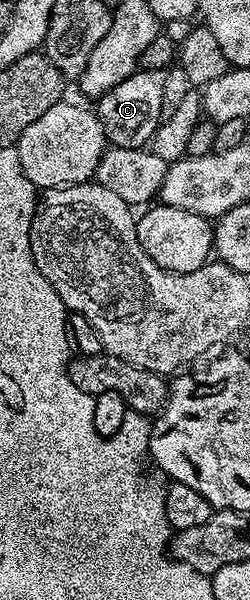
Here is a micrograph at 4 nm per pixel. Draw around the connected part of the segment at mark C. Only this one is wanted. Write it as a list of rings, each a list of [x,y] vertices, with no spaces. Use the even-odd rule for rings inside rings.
[[[137,69],[122,84],[110,88],[95,103],[96,115],[104,129],[105,139],[112,146],[134,148],[147,147],[152,141],[152,134],[159,128],[162,116],[162,91],[165,88],[165,71]]]

